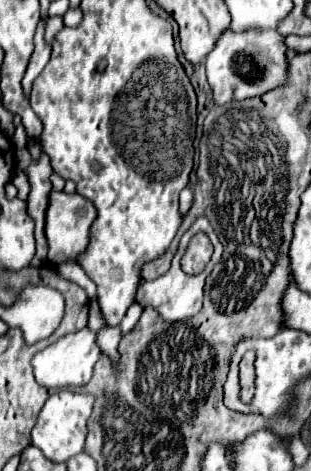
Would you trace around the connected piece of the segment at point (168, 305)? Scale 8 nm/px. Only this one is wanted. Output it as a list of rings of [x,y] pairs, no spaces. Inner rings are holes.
[[[197,218],[195,224],[183,234],[181,244],[179,244],[179,250],[177,250],[177,254],[175,254],[175,258],[173,258],[173,262],[171,262],[169,272],[163,274],[163,276],[159,276],[159,278],[155,278],[155,280],[143,282],[143,284],[139,286],[139,290],[137,290],[137,302],[139,302],[141,306],[153,306],[153,308],[163,316],[163,320],[167,320],[167,322],[179,322],[179,320],[185,320],[185,318],[195,316],[203,306],[205,278],[209,276],[209,272],[213,270],[213,266],[221,260],[221,252],[223,252],[223,246],[221,246],[217,234],[213,232],[209,220],[207,220],[207,218]],[[197,232],[203,232],[203,234],[209,236],[209,240],[211,240],[211,244],[213,244],[213,248],[215,248],[215,254],[213,254],[213,258],[209,260],[209,264],[205,266],[205,270],[203,270],[201,274],[189,276],[189,274],[185,274],[183,268],[181,268],[181,258],[183,258],[183,254],[185,254],[185,250],[187,250],[187,246],[189,246],[189,240],[191,240]]]

